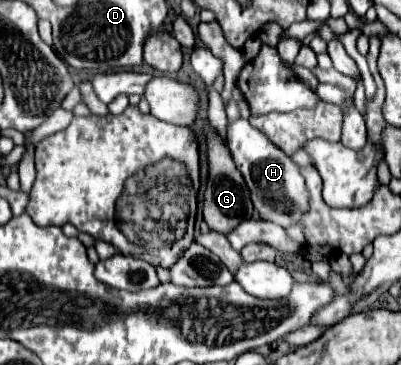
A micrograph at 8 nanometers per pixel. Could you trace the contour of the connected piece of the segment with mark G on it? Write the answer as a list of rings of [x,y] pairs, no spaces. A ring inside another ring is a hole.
[[[206,127],[206,137],[208,137],[208,161],[210,161],[210,175],[208,175],[208,187],[204,195],[204,221],[212,231],[218,233],[230,233],[240,221],[250,219],[254,209],[252,201],[248,199],[248,189],[244,187],[244,179],[240,171],[236,171],[236,165],[232,163],[228,147],[220,141],[220,137],[212,131],[212,127]]]

